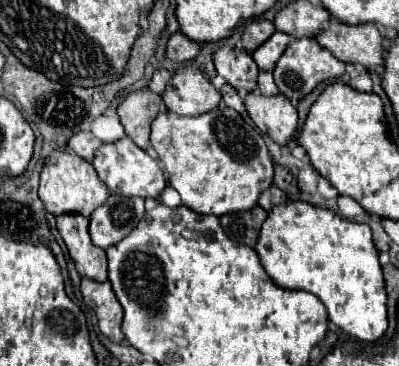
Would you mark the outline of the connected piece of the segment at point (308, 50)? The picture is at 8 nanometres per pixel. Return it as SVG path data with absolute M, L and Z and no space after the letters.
M300 37L300 39L294 39L292 43L288 43L286 51L274 65L274 81L280 89L280 93L286 95L294 105L304 95L308 95L318 83L338 79L342 75L344 75L344 63L338 61L328 49L322 49L314 39L306 39L306 37Z

